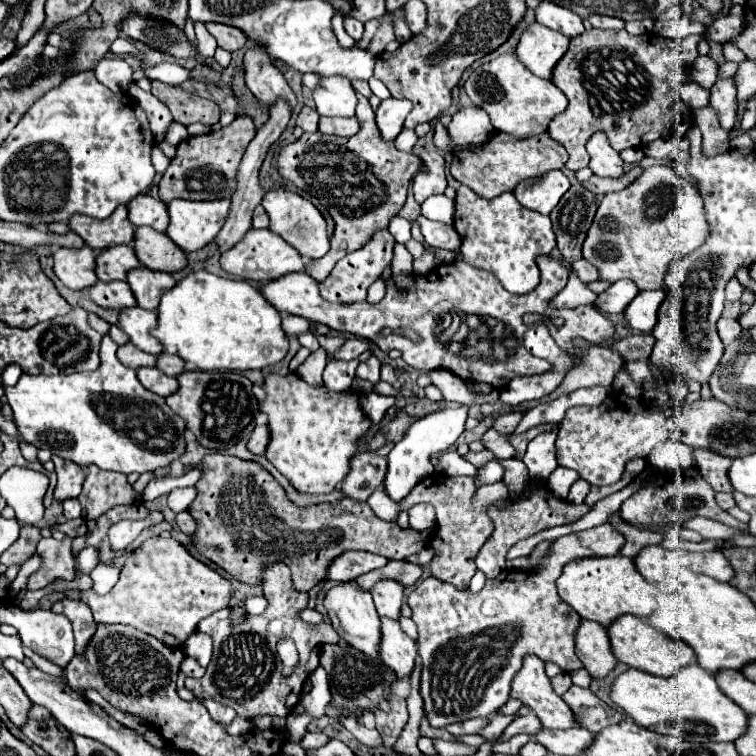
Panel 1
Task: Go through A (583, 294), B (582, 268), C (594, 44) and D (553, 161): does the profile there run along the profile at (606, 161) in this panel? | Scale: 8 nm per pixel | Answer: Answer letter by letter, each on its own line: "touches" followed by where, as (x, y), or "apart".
A: apart
B: apart
C: touches (607, 140)
D: apart

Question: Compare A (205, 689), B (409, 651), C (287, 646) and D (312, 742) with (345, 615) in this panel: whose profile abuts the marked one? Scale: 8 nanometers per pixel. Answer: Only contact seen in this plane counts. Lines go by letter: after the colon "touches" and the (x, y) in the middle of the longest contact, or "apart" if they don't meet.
A: touches (335, 630)
B: touches (380, 640)
C: apart
D: apart

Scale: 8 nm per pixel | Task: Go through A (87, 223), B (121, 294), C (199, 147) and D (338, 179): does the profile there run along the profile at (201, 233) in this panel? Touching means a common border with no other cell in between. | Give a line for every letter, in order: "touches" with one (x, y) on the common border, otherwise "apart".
A: apart
B: apart
C: touches (198, 199)
D: apart

